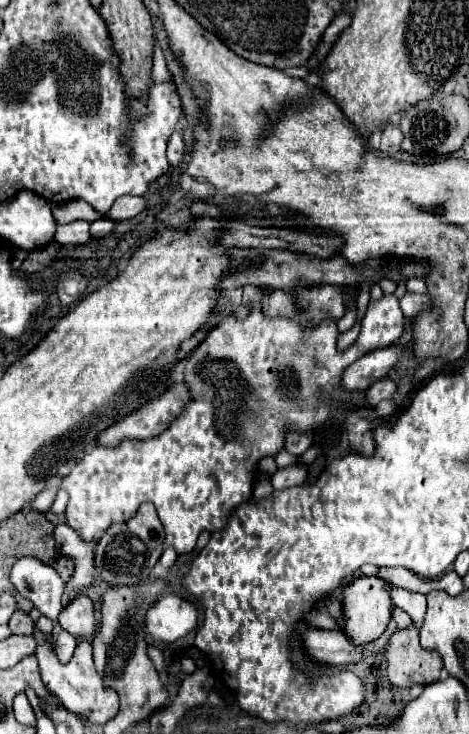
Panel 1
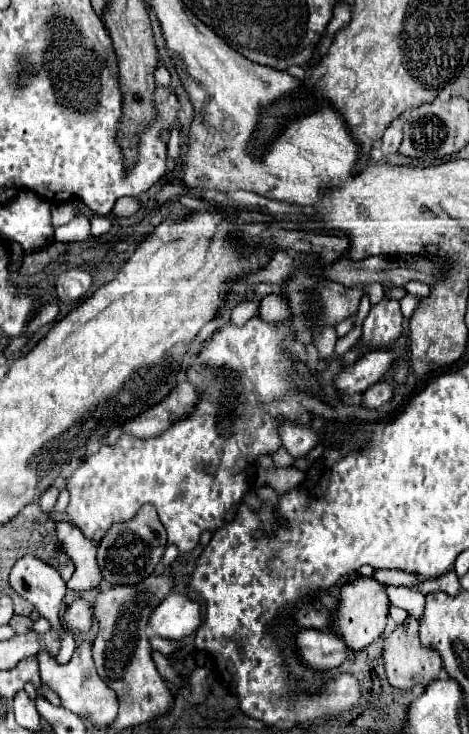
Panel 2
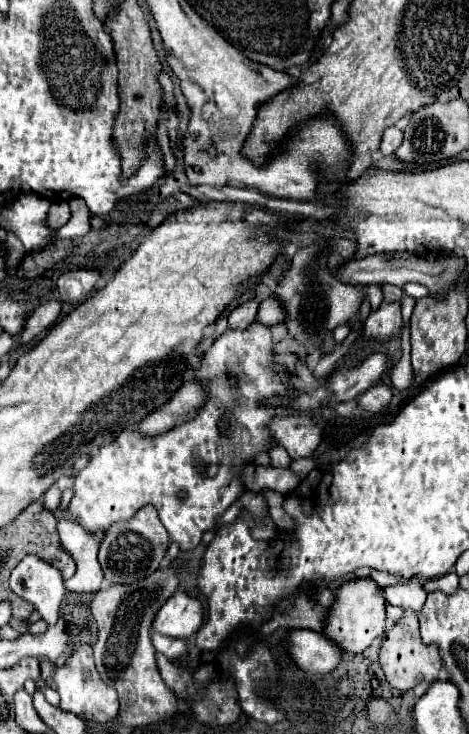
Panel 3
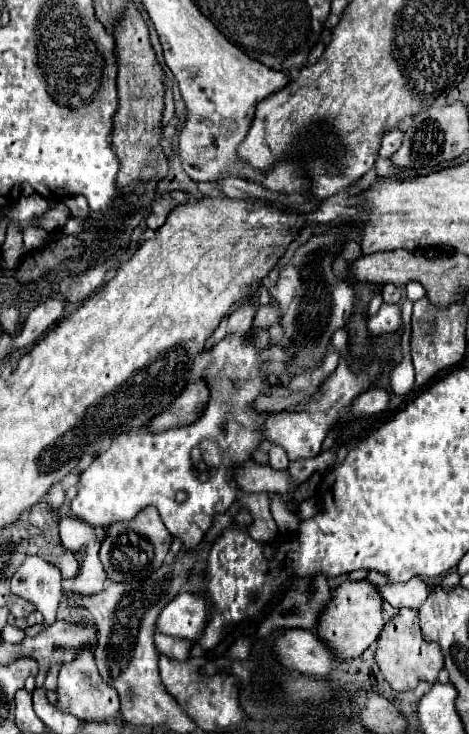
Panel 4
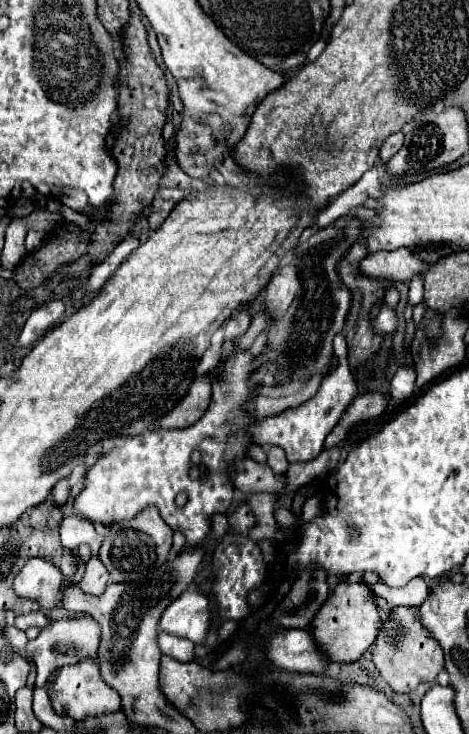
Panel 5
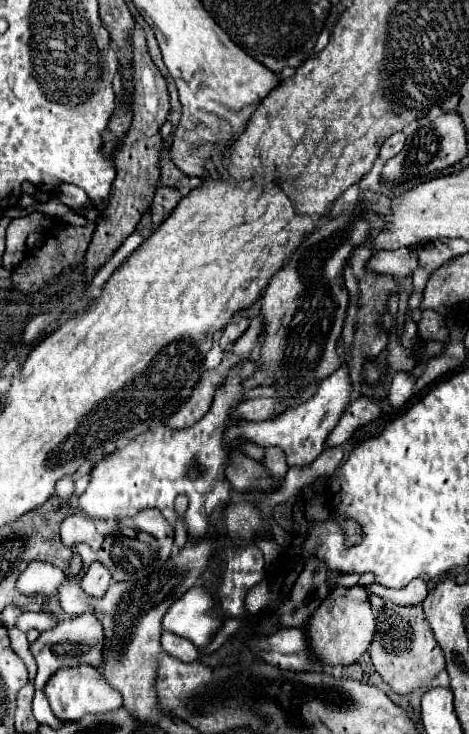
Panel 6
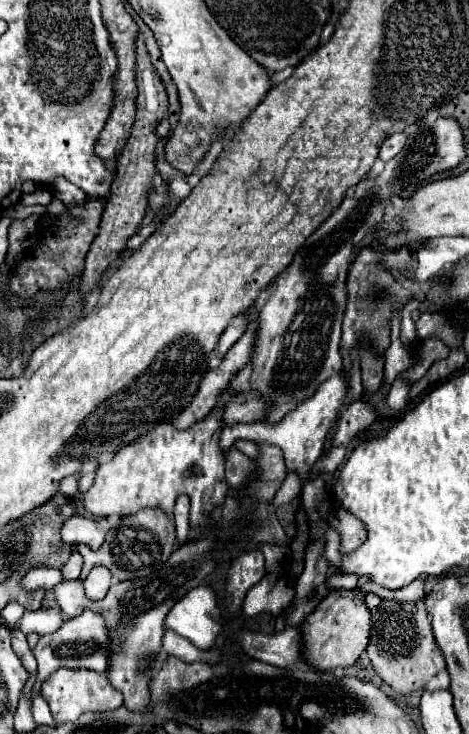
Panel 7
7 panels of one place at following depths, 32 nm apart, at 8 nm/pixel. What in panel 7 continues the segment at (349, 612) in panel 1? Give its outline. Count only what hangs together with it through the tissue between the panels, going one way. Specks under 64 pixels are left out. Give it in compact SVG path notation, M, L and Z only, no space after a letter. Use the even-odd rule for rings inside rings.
M330 590L330 594L318 604L318 608L306 618L302 624L302 644L304 644L304 658L308 664L330 670L336 666L352 666L360 654L366 650L372 634L372 612L366 606L364 592L354 590Z

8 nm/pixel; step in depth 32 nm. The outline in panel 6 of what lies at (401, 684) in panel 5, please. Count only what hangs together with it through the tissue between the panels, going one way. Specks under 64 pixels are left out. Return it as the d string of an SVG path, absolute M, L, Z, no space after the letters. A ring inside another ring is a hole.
M386 604L384 612L388 612L386 620L384 620L384 614L380 614L378 632L368 652L374 668L384 678L384 682L390 684L390 688L396 694L410 694L416 688L430 684L432 678L444 670L444 652L434 640L422 616L422 604L418 606Z

